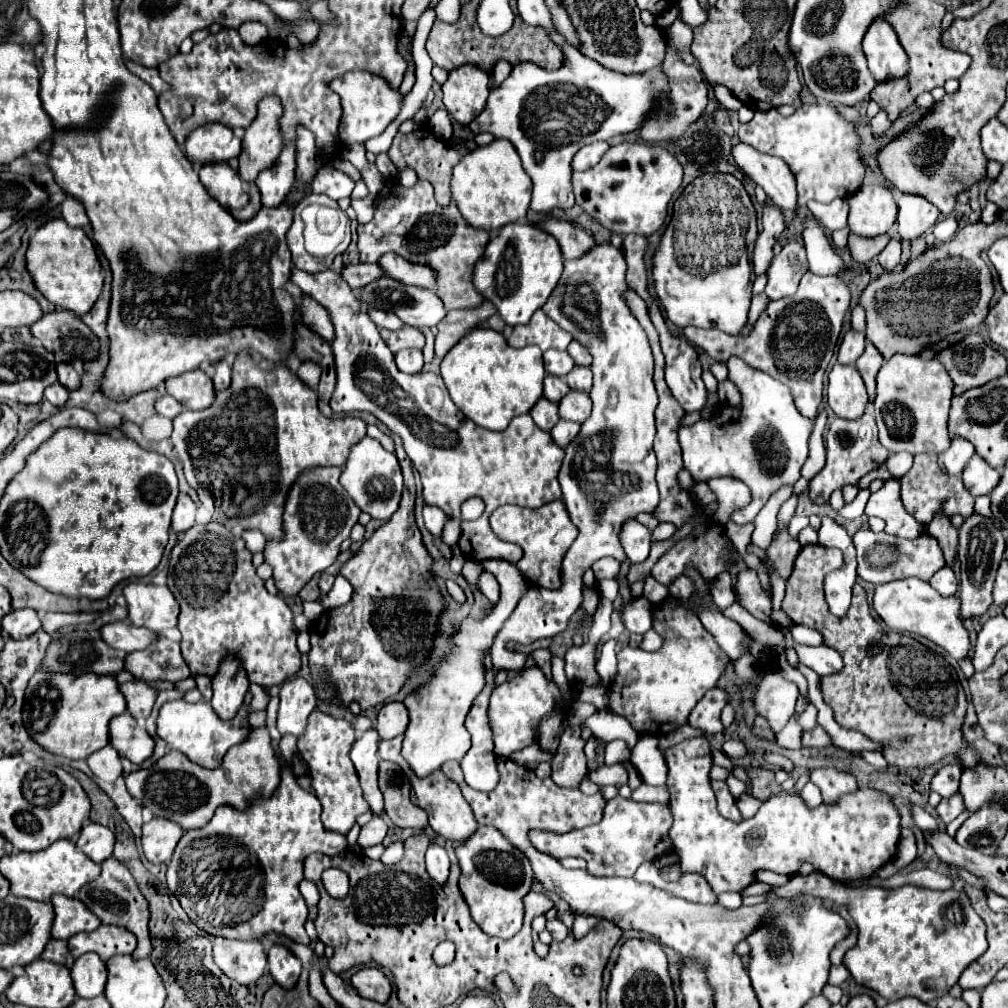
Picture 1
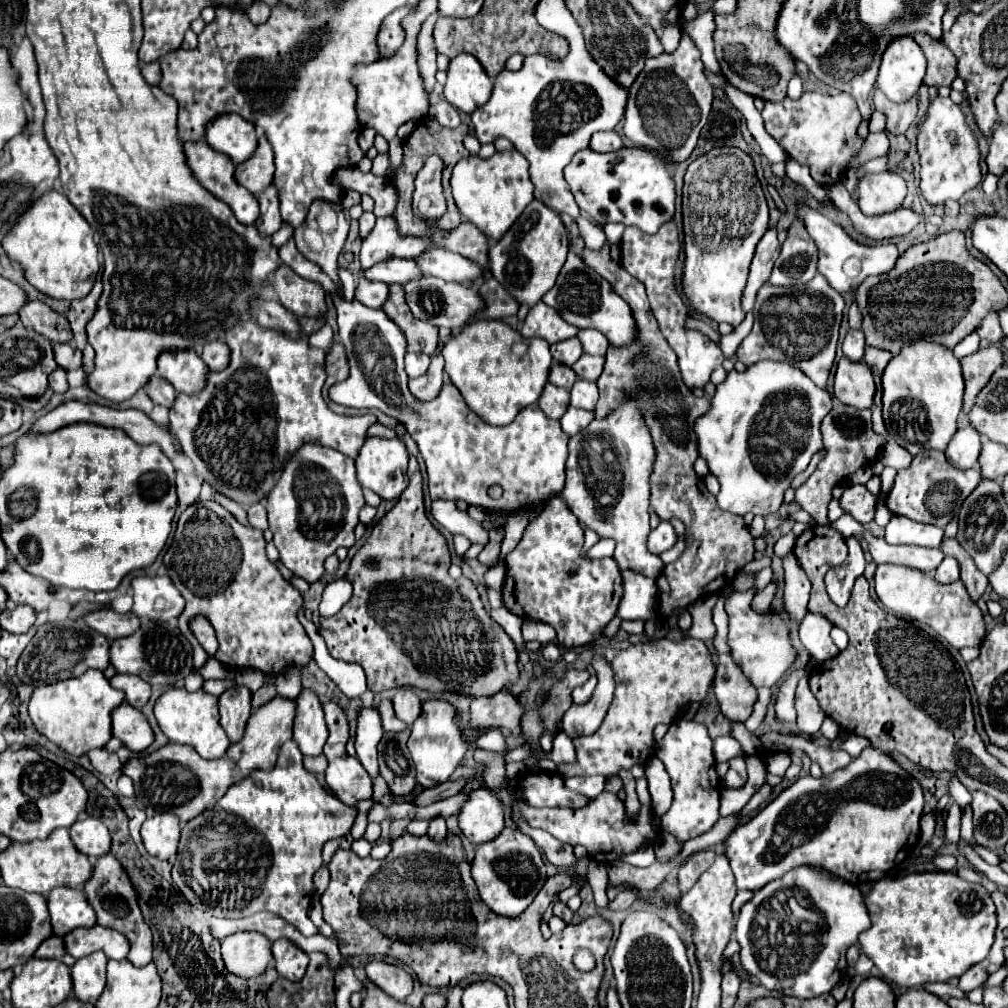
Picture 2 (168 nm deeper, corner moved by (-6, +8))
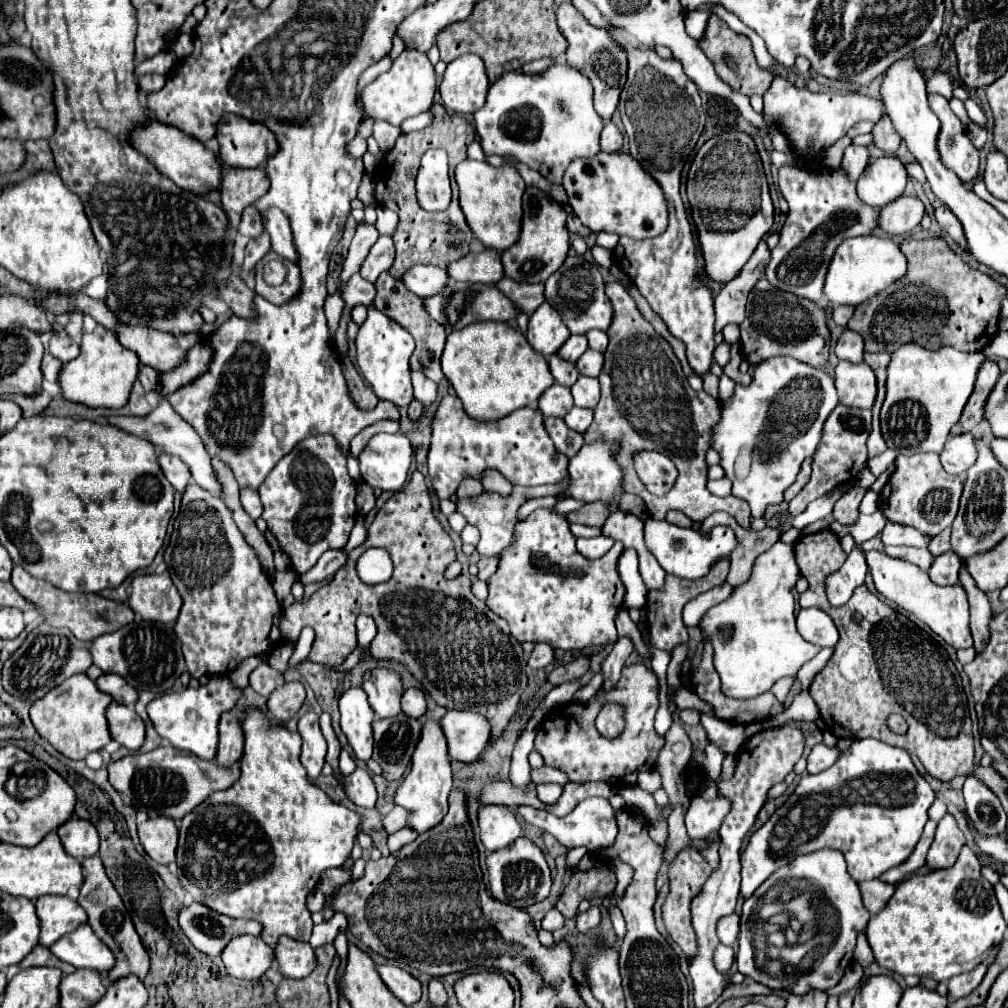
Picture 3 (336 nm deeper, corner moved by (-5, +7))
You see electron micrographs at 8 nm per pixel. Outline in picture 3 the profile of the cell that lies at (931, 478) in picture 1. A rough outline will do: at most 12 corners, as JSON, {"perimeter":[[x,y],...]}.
{"perimeter":[[898,456],[878,510],[926,536],[948,528],[964,476]]}

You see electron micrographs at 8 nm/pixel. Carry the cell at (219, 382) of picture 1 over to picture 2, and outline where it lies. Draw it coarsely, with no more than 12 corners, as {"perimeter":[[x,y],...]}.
{"perimeter":[[223,339],[203,347],[203,361],[211,371],[229,365],[229,347]]}

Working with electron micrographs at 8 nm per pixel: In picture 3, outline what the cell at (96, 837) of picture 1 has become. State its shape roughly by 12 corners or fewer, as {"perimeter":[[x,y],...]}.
{"perimeter":[[70,818],[56,830],[74,858],[98,854],[100,838],[88,820]]}

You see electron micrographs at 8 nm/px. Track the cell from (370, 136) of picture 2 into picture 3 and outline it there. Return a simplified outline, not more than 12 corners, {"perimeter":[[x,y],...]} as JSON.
{"perimeter":[[354,138],[348,142],[348,154],[362,158],[366,152],[366,140]]}

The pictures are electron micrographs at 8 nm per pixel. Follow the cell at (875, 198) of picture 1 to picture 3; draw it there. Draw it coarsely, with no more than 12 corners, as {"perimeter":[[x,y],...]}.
{"perimeter":[[882,156],[858,178],[864,204],[882,208],[902,196],[908,172]]}

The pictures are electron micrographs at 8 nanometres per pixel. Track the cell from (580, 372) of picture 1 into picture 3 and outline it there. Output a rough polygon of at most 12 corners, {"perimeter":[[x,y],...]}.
{"perimeter":[[588,350],[578,358],[580,374],[596,378],[602,354]]}

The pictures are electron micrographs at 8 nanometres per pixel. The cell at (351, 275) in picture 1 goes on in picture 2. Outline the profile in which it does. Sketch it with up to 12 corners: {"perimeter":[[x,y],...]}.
{"perimeter":[[413,259],[379,261],[361,275],[387,285],[421,277]]}

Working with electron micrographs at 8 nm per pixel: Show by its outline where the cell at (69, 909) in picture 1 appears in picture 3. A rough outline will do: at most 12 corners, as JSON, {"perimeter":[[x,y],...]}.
{"perimeter":[[40,896],[38,944],[46,948],[88,920],[68,896]]}

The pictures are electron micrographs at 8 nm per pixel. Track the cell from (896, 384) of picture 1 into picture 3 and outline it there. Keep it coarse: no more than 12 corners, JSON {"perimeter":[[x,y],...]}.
{"perimeter":[[900,346],[880,428],[898,454],[942,452],[982,352]]}

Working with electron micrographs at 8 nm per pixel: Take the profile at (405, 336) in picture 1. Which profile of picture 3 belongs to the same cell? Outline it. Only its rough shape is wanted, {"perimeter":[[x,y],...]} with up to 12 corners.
{"perimeter":[[388,272],[374,306],[416,342],[410,368],[440,384],[446,332]]}

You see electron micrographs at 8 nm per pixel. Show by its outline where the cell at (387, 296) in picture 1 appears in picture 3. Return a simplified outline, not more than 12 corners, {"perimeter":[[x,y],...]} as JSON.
{"perimeter":[[450,282],[426,302],[448,330],[520,310],[492,284]]}

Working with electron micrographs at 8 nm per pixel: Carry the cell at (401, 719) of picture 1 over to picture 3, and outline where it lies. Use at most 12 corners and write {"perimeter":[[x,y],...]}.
{"perimeter":[[408,688],[402,696],[402,710],[412,718],[426,714],[426,694]]}

